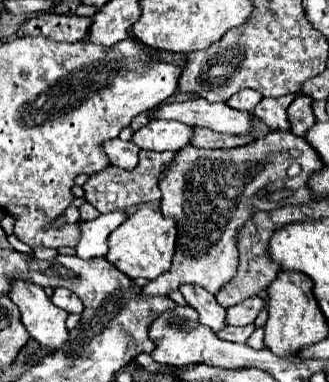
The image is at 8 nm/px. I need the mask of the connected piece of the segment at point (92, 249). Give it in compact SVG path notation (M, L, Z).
M115 211L115 213L105 213L99 215L97 219L85 223L81 221L81 241L77 243L75 251L77 257L81 259L95 259L95 257L105 257L107 255L107 237L111 235L111 231L115 231L123 221L127 219L127 215L123 211Z

